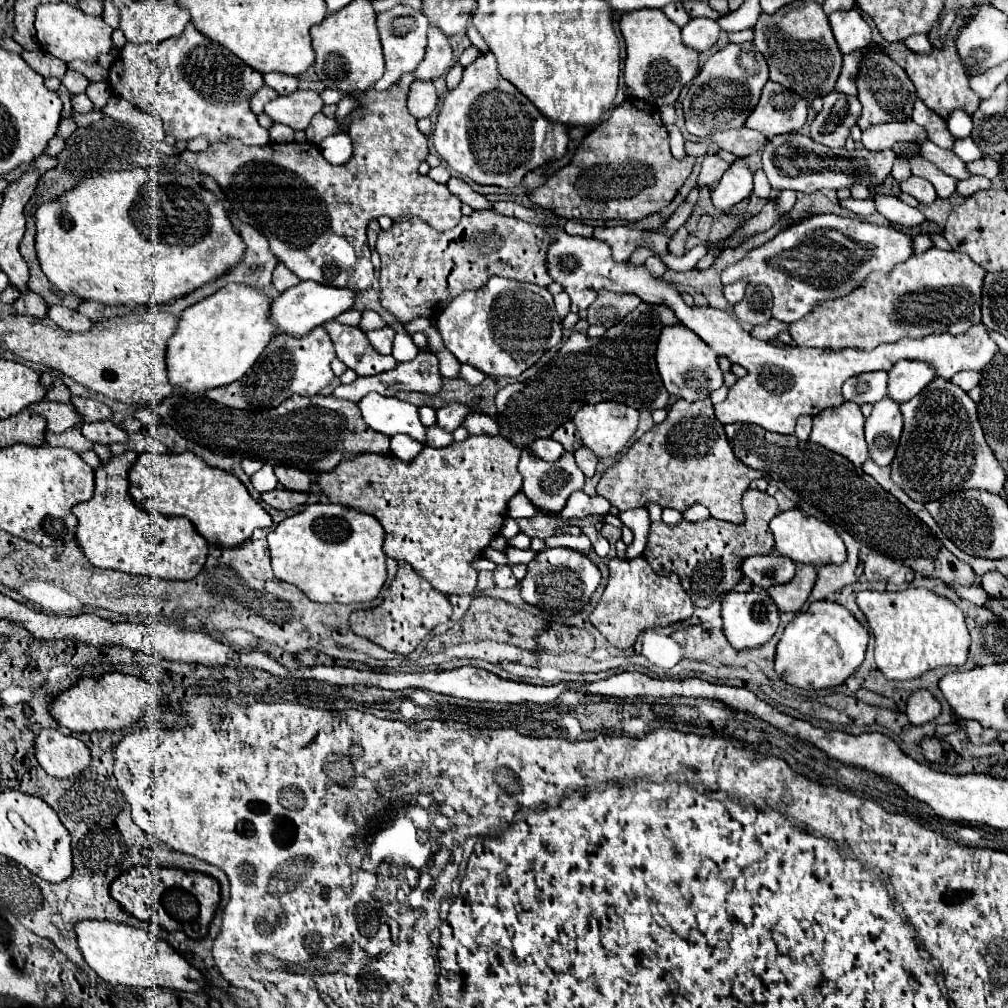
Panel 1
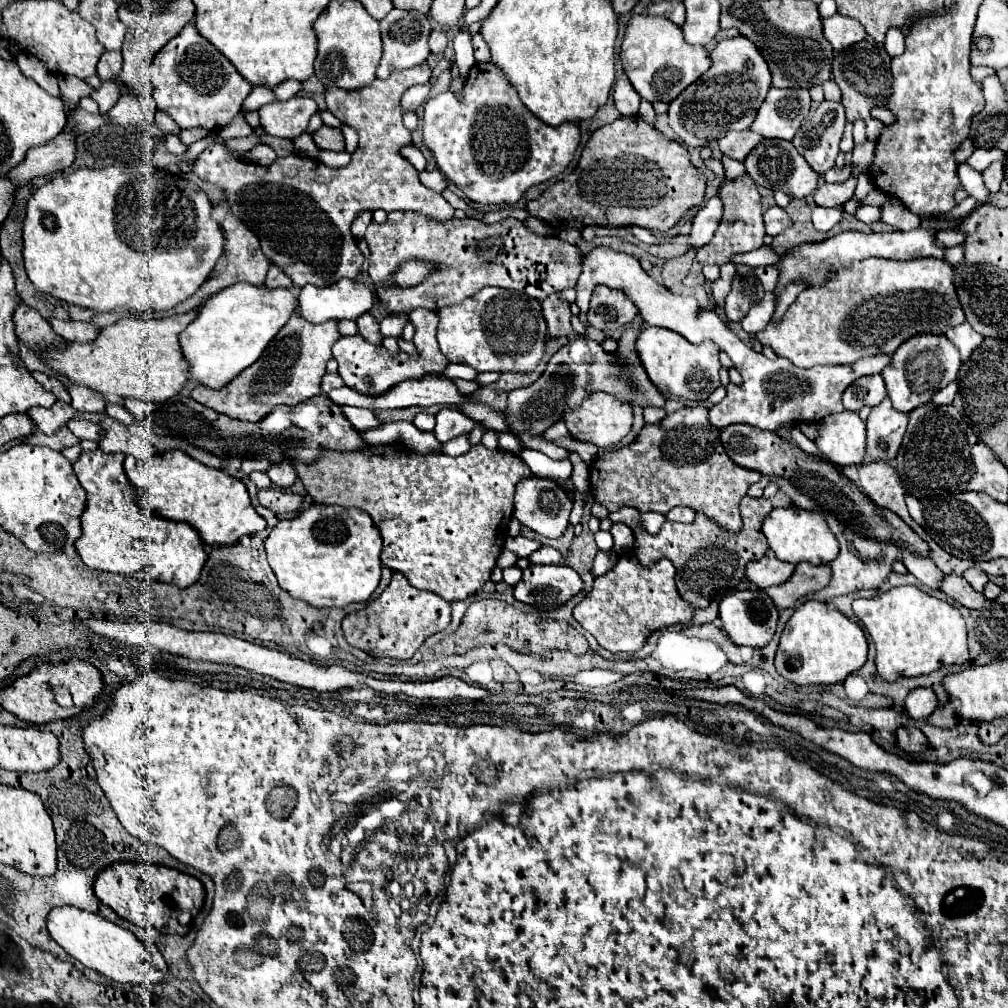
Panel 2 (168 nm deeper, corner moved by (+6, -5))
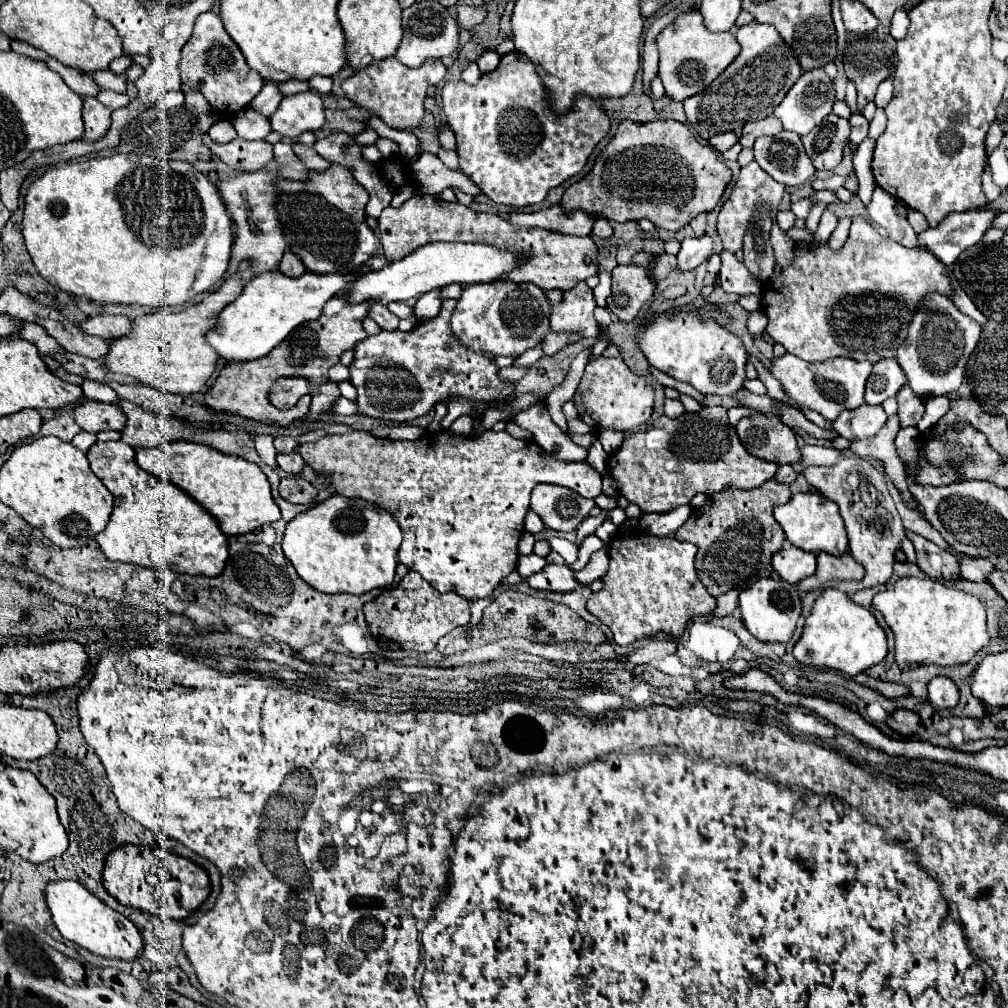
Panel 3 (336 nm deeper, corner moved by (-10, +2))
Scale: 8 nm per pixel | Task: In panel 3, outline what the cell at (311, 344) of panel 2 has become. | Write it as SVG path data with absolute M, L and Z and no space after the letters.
M338 293L336 297L332 297L326 303L320 319L302 323L298 333L292 333L288 339L284 339L284 343L280 343L280 347L276 347L276 351L272 351L272 355L266 355L264 359L254 359L248 363L228 361L226 367L220 371L212 389L204 395L206 405L210 409L214 409L216 413L232 413L232 415L240 415L244 419L264 421L264 423L272 423L272 425L280 425L280 427L286 427L294 421L304 419L310 409L310 395L300 397L298 403L294 405L294 409L278 411L268 401L270 385L276 379L286 377L286 375L306 377L308 381L312 381L314 387L320 387L320 383L326 383L328 369L338 363L340 355L348 349L354 349L354 345L358 341L368 337L368 333L362 329L362 321L368 315L368 307L370 307L368 301L348 303L348 297L344 293Z

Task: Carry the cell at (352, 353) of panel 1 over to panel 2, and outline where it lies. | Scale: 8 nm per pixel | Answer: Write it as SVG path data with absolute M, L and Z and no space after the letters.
M417 308L409 314L409 321L415 327L414 344L418 348L418 354L414 354L414 356L408 356L402 352L398 358L392 358L384 348L372 346L360 334L338 338L338 342L332 346L332 352L334 352L334 358L338 362L338 374L344 378L344 382L350 388L360 390L364 394L382 394L382 390L388 390L402 380L422 378L428 372L442 374L448 360L444 358L444 354L440 354L438 340L436 340L438 314L432 310Z

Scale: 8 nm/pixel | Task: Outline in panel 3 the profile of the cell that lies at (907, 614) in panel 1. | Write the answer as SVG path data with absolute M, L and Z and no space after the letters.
M906 577L892 589L874 595L874 607L884 615L896 639L896 663L914 665L962 665L990 643L986 633L986 609L978 597L946 587L942 581Z

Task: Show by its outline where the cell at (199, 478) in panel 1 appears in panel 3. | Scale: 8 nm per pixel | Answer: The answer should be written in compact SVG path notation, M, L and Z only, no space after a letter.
M174 441L154 449L136 449L136 463L144 471L178 485L208 509L226 535L244 535L280 519L280 509L270 495L270 483L262 469L242 457L224 455L208 445Z

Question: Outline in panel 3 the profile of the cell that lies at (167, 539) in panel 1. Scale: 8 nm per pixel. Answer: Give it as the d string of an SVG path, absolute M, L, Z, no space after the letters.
M96 441L86 455L96 477L100 477L100 481L114 495L114 509L110 521L106 529L96 535L100 549L110 561L124 561L150 569L172 569L176 573L206 577L218 577L222 573L228 559L228 541L226 535L220 531L216 519L200 503L196 503L180 487L142 471L134 461L134 449L122 441Z

